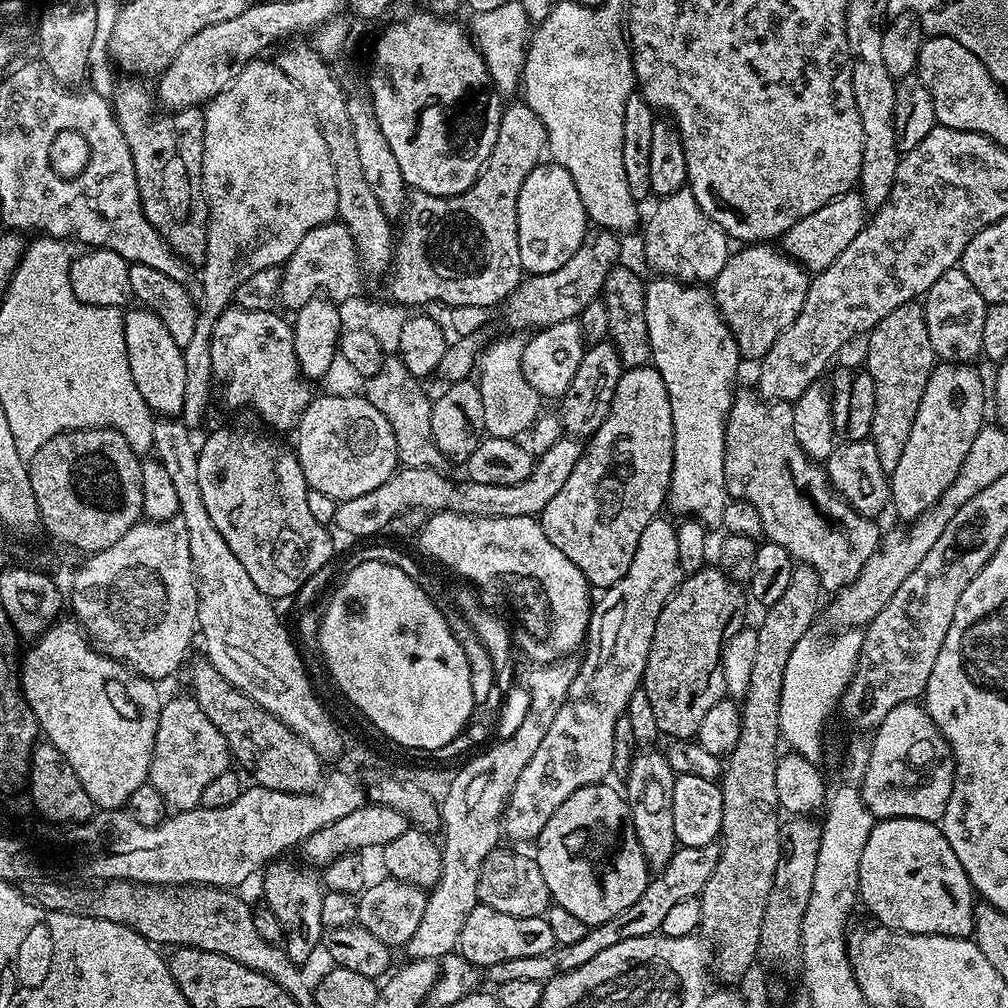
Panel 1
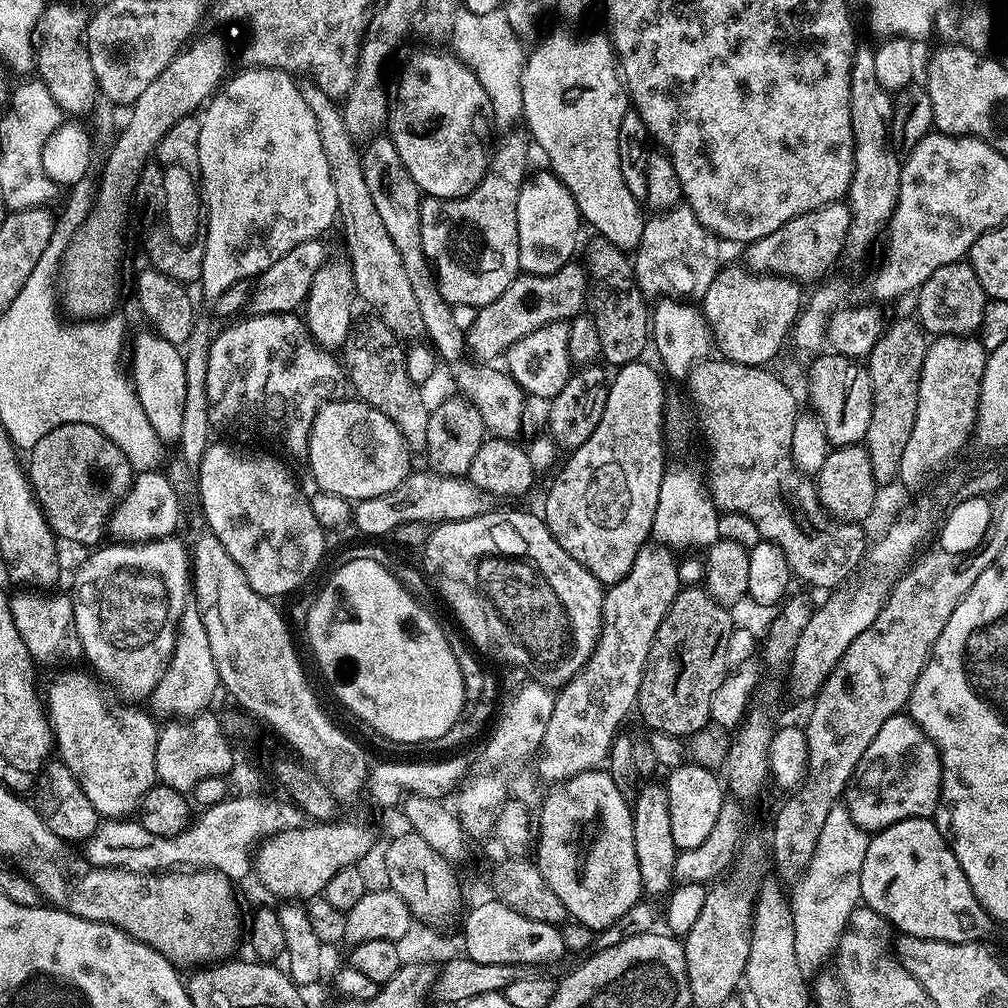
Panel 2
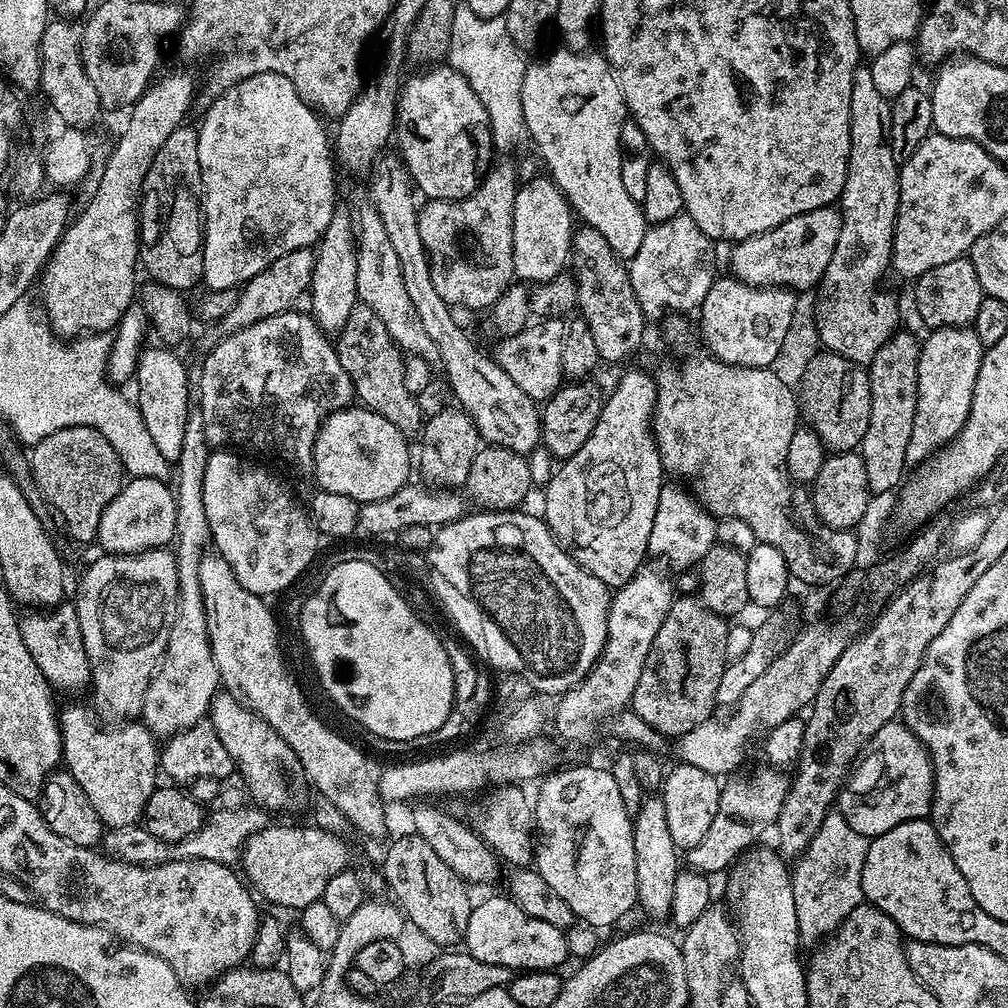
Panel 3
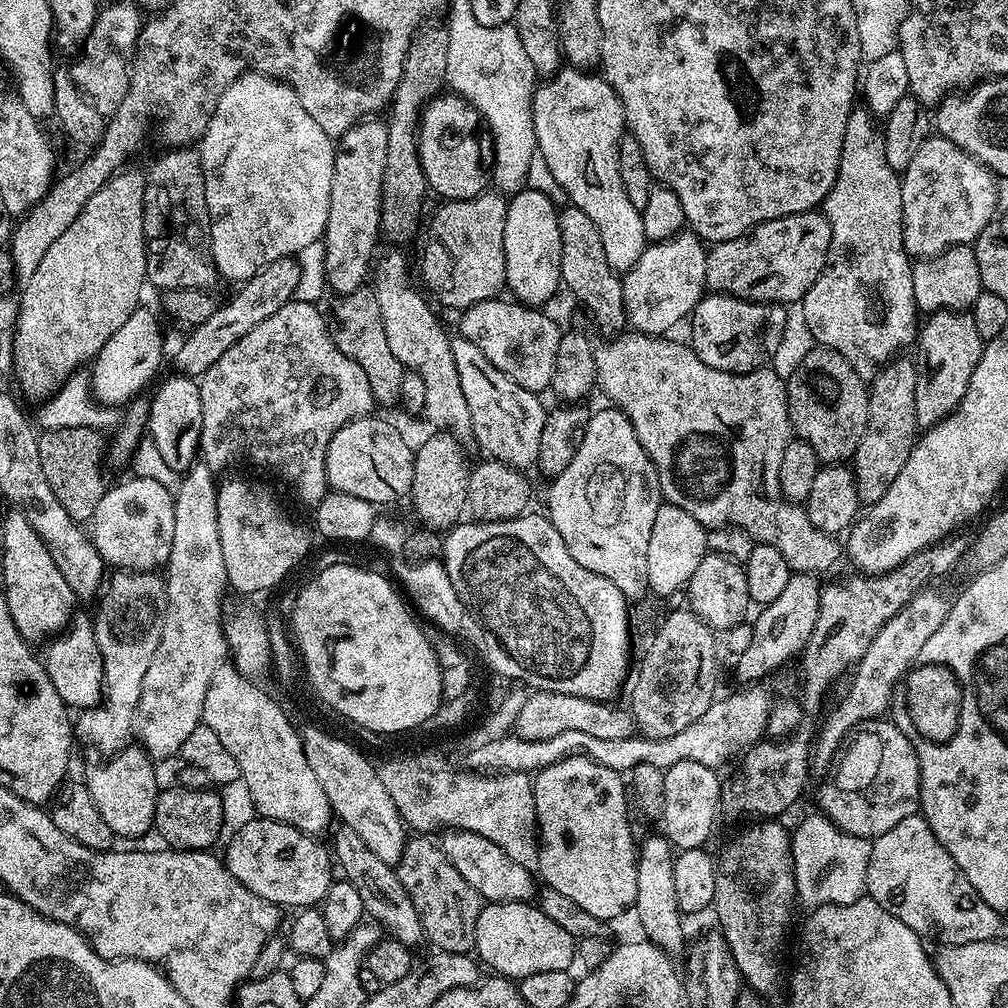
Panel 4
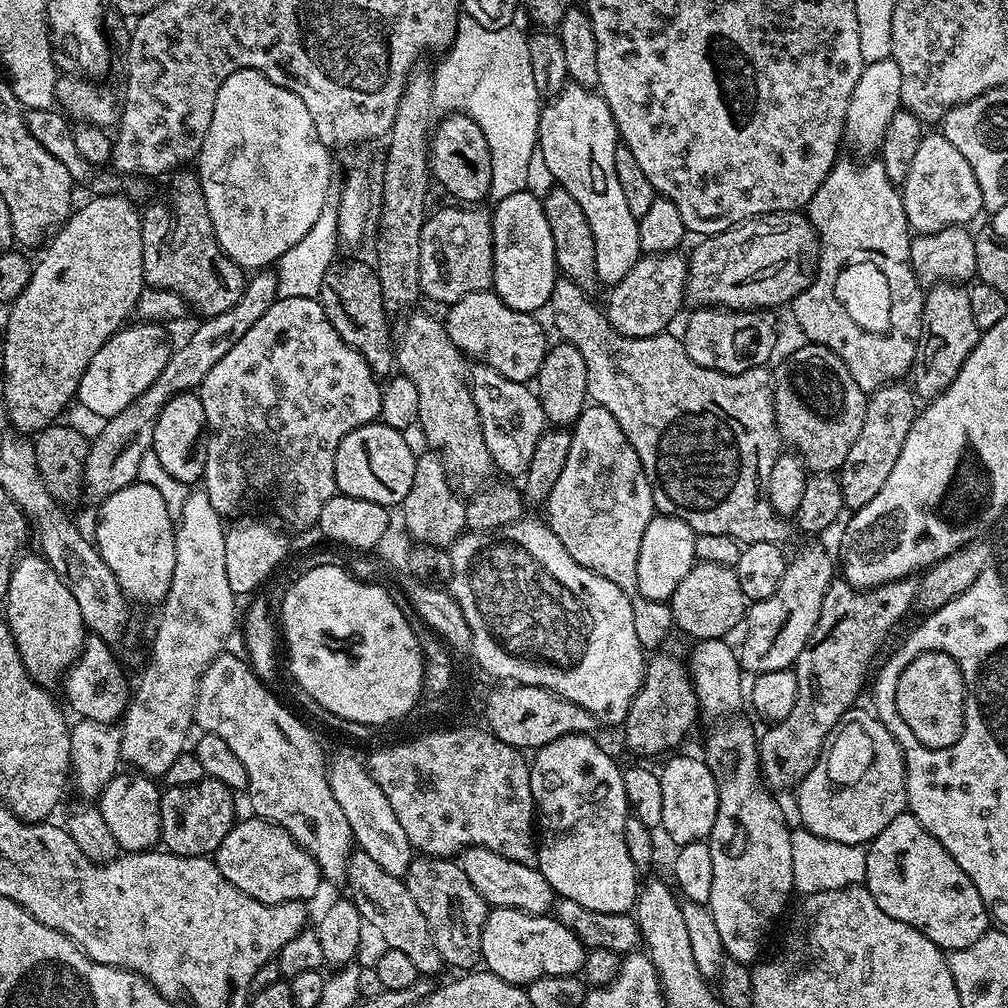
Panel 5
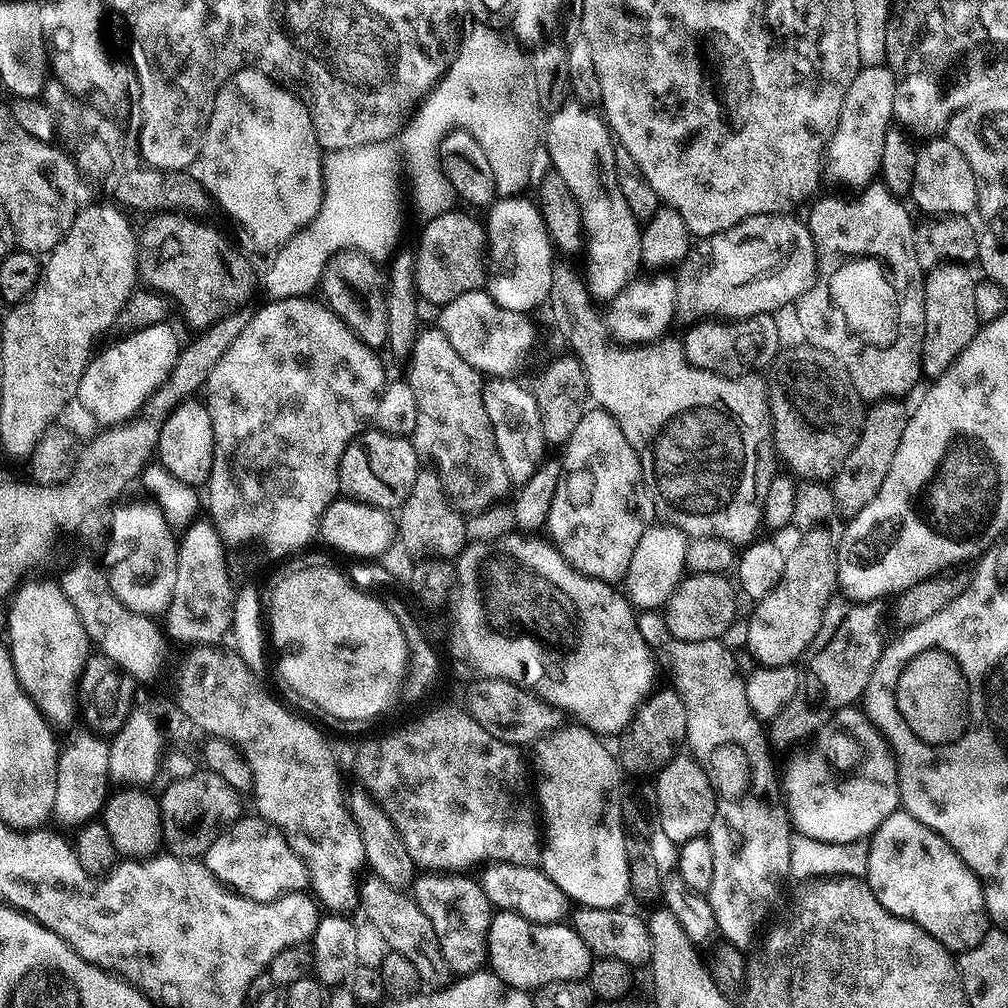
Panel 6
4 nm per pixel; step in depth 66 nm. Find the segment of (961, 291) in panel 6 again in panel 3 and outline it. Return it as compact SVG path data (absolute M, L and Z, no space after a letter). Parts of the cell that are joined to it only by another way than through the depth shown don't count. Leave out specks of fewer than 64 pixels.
M971 327L938 328L927 335L923 337L918 362L918 410L914 414L910 446L906 446L909 466L923 464L966 426L974 398L974 382L978 382L978 370L986 351Z

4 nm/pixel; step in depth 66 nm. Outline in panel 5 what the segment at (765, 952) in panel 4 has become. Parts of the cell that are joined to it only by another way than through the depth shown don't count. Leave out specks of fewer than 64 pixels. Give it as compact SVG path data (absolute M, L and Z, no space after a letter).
M744 720L724 724L716 728L704 740L702 759L707 764L718 786L718 814L714 818L712 833L706 841L712 854L712 890L708 907L714 924L722 938L725 953L743 964L755 963L766 928L782 912L795 884L793 882L793 859L791 857L791 834L793 829L770 791L760 766L758 732Z

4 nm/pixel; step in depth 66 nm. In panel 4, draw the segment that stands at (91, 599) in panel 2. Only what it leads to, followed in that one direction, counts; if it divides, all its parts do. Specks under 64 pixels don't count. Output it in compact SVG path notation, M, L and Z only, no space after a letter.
M116 570L105 579L96 604L96 616L91 617L94 638L102 656L104 671L104 686L99 704L94 708L85 708L74 720L74 736L88 748L97 748L101 757L116 755L121 748L129 743L133 735L132 723L134 710L138 710L138 694L142 694L142 678L146 678L146 670L150 667L150 658L154 658L154 650L158 650L160 637L160 619L162 605L166 600L166 584L156 577L155 571L134 572L131 570Z

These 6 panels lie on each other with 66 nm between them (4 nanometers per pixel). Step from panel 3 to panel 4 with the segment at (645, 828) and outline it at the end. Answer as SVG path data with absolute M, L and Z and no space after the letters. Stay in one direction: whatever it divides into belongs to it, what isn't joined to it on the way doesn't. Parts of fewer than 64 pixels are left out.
M663 834L648 836L638 844L636 920L645 937L663 952L677 954L684 948L684 924L674 892L674 849Z

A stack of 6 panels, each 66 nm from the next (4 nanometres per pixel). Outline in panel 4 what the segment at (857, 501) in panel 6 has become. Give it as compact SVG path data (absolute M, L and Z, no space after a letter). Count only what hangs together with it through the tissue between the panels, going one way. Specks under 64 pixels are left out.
M904 358L889 360L870 381L866 430L850 461L858 498L864 506L876 504L878 498L890 490L890 482L894 482L902 472L902 466L906 466L906 458L910 458L910 450L918 439L920 423L914 410L918 364L915 359L900 359Z

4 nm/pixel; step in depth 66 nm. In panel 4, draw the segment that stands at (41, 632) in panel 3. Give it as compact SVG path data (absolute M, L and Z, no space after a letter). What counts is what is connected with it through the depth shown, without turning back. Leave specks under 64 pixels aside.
M73 615L67 627L52 641L53 644L42 652L42 663L50 682L54 682L54 690L58 690L58 698L72 710L96 707L102 695L104 671L91 619L87 615Z

